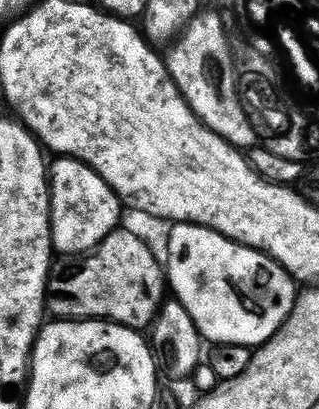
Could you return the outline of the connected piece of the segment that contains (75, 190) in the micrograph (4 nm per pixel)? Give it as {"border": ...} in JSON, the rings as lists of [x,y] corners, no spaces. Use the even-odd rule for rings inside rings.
{"border":[[[58,157],[49,164],[50,168],[50,228],[54,237],[54,250],[59,256],[78,255],[85,257],[94,251],[105,241],[111,233],[119,230],[124,212],[123,200],[88,165],[84,165],[79,159],[67,159]]]}

